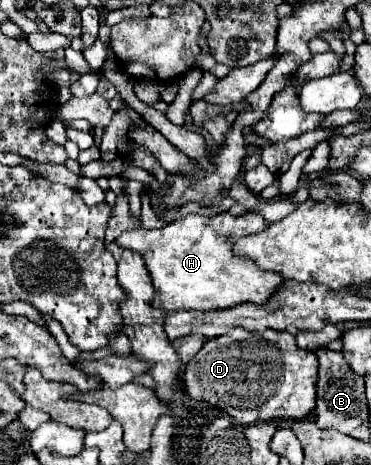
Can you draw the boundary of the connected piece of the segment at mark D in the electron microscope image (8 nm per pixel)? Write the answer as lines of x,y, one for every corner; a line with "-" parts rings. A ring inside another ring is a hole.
232,328
232,332
208,340
200,352
188,360
182,372
182,382
190,398
222,408
228,416
236,418
238,424
256,424
272,418
306,418
316,406
316,372
316,354
298,348
296,338
290,332
270,328
264,332
248,332
244,328

